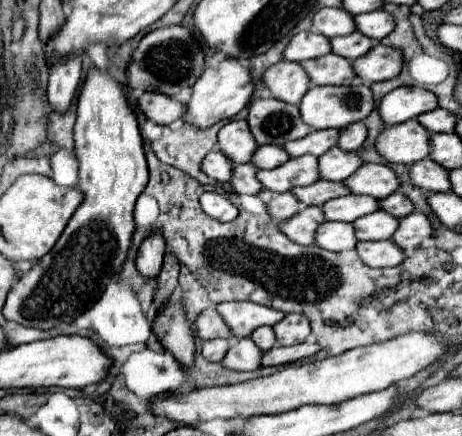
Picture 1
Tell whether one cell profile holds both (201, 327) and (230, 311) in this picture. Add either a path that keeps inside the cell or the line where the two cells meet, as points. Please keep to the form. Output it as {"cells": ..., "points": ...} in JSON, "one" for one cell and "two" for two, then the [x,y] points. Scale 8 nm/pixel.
{"cells":"two","points":[[214,305],[215,309],[220,313],[220,316],[224,318],[225,323],[228,324],[228,326],[230,327],[230,330],[233,334],[233,340]]}

